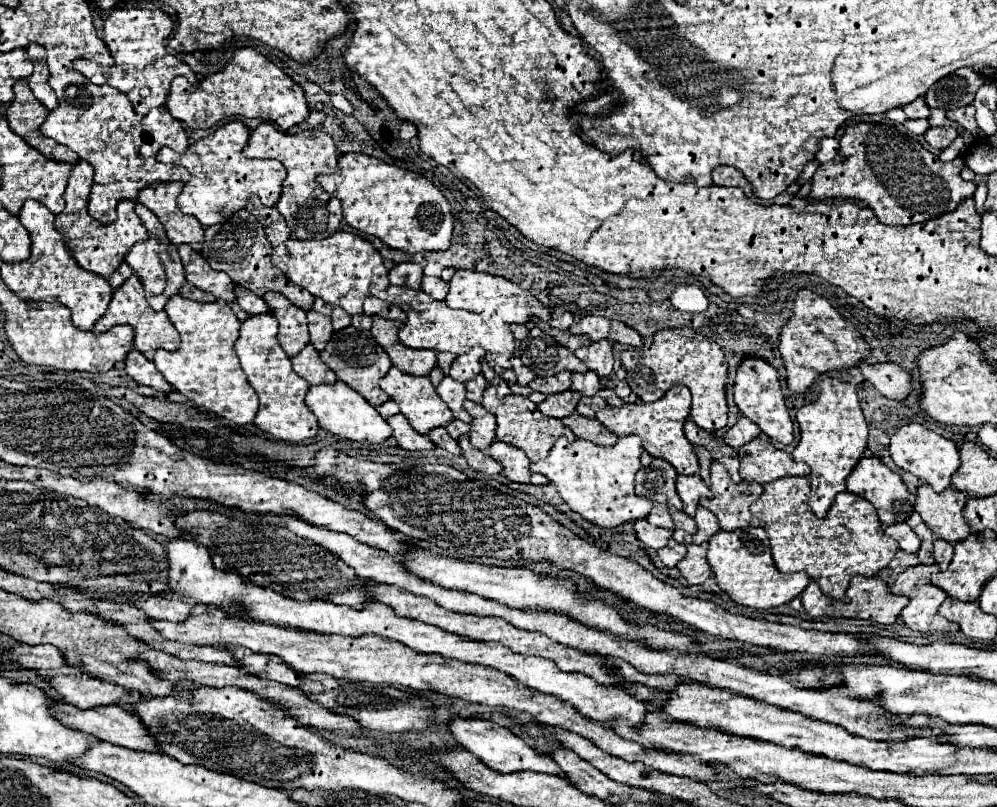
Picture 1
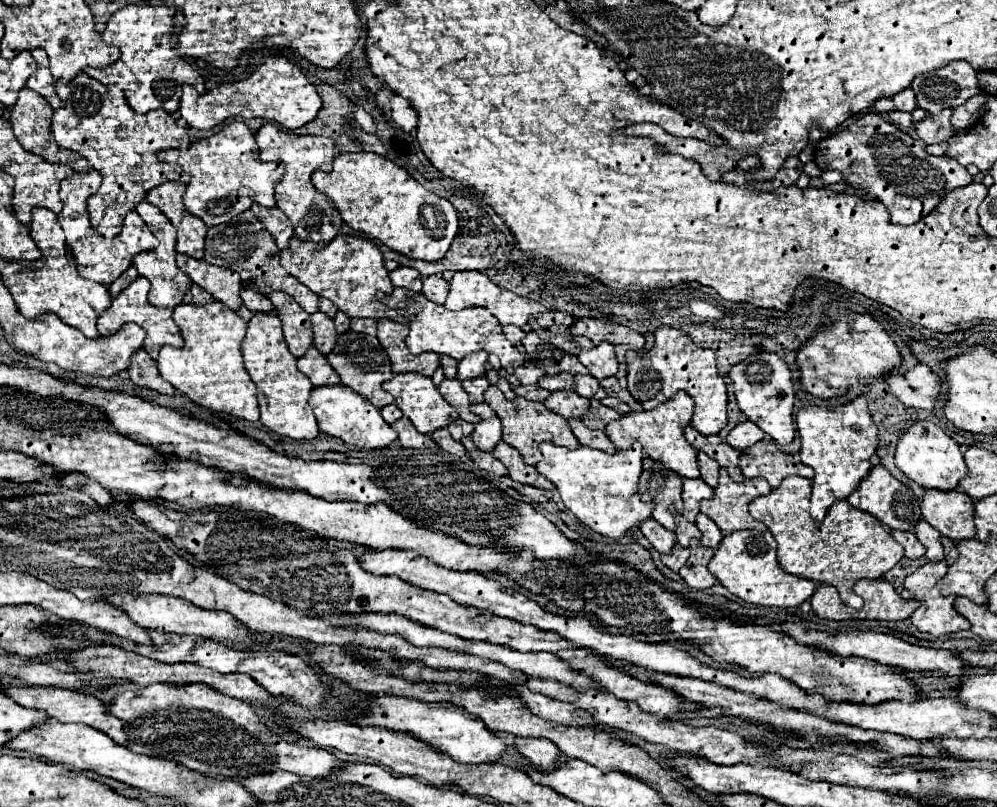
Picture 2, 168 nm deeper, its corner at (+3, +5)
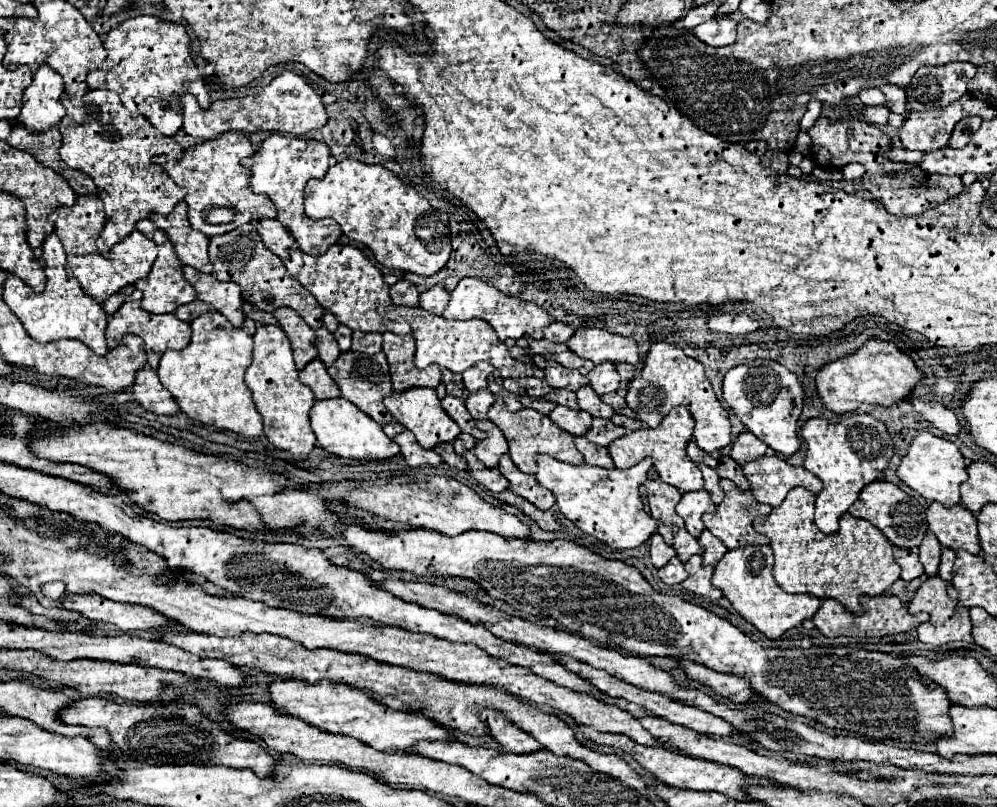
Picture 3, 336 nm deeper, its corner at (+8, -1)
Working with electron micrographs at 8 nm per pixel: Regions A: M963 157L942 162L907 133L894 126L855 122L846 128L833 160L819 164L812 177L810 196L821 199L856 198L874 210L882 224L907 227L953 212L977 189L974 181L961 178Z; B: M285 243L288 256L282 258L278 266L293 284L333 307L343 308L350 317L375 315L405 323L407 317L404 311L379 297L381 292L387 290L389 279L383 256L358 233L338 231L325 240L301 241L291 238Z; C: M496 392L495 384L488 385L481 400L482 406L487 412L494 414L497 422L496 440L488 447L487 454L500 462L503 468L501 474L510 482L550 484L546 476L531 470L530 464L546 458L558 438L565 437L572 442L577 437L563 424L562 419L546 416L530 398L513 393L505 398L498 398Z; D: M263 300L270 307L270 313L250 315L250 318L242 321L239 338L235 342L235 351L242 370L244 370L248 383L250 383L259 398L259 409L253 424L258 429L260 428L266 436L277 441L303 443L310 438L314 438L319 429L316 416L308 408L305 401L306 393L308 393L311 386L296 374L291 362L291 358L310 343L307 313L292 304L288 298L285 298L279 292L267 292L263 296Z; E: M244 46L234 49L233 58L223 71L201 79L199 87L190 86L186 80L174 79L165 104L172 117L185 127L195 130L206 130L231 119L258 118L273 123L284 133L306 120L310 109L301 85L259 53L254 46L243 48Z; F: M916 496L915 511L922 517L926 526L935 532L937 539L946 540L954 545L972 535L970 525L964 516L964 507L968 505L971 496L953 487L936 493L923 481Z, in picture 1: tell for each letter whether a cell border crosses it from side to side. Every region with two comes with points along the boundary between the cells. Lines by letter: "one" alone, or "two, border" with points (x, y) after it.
A: one
B: one
C: two, border (496, 440), (500, 439), (506, 444), (518, 447), (531, 462)
D: two, border (270, 312), (278, 325), (276, 337), (279, 346), (290, 358)
E: one
F: one

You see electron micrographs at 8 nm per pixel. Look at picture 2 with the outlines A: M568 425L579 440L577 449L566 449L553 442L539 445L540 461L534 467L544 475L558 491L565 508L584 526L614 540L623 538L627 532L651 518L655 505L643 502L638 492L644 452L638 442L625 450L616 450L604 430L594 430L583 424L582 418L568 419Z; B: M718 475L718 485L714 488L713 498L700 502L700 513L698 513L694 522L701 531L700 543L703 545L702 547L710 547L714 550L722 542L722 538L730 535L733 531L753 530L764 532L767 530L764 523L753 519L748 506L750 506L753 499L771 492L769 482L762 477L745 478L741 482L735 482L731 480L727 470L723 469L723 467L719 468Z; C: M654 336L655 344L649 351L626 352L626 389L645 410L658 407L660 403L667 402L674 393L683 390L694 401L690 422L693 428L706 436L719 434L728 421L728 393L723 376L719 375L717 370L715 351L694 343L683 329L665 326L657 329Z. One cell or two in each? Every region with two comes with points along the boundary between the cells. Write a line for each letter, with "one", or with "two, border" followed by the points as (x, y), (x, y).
A: two, border (580, 445), (585, 444), (610, 453), (615, 451)
B: two, border (700, 512), (706, 514), (724, 535)
C: one

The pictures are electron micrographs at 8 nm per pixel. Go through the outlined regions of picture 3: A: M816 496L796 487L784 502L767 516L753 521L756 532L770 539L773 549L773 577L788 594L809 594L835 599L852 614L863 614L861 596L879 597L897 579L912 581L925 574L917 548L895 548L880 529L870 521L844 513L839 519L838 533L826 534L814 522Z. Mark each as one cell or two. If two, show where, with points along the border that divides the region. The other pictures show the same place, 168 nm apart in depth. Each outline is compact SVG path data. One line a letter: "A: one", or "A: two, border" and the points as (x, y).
A: two, border (894, 547), (892, 553), (895, 562), (900, 568), (899, 575), (901, 577)

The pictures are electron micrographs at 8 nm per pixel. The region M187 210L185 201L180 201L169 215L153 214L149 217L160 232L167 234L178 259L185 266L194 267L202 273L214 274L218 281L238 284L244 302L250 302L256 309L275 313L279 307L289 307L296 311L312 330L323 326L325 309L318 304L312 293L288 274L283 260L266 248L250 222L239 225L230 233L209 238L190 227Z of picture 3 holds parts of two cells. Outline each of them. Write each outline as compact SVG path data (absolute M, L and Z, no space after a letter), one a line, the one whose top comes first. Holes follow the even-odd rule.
M180 201L169 215L153 214L149 219L160 232L167 234L178 259L185 266L214 274L209 256L210 238L190 227L187 210L185 201Z
M250 222L239 225L237 229L230 231L230 233L210 238L209 256L216 279L218 279L218 281L238 284L244 302L250 302L250 305L256 307L256 309L270 313L275 313L275 310L279 307L289 307L296 311L312 330L318 330L323 326L323 314L325 309L318 304L318 301L316 301L312 293L307 291L303 285L300 285L298 281L295 281L295 279L288 274L283 260L277 255L274 255L274 253L271 253L270 249L266 248L266 245L262 242L262 238L258 235L255 227L252 226Z

